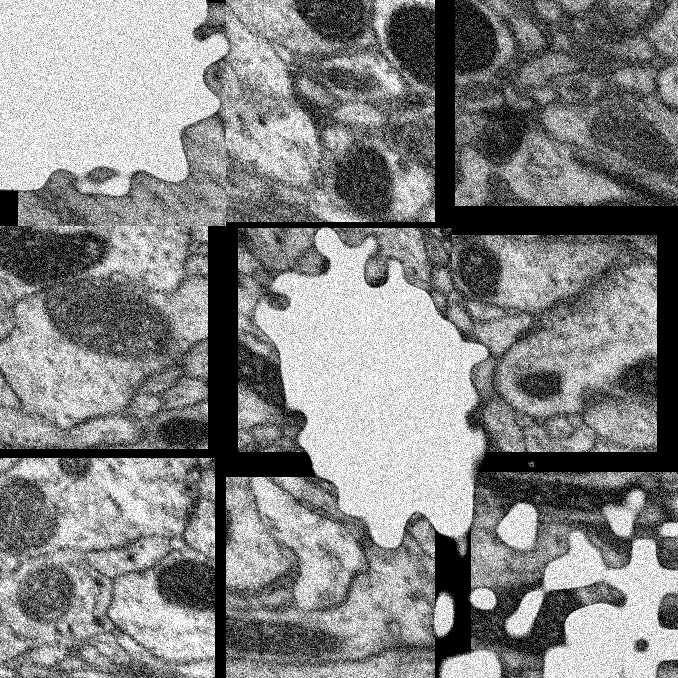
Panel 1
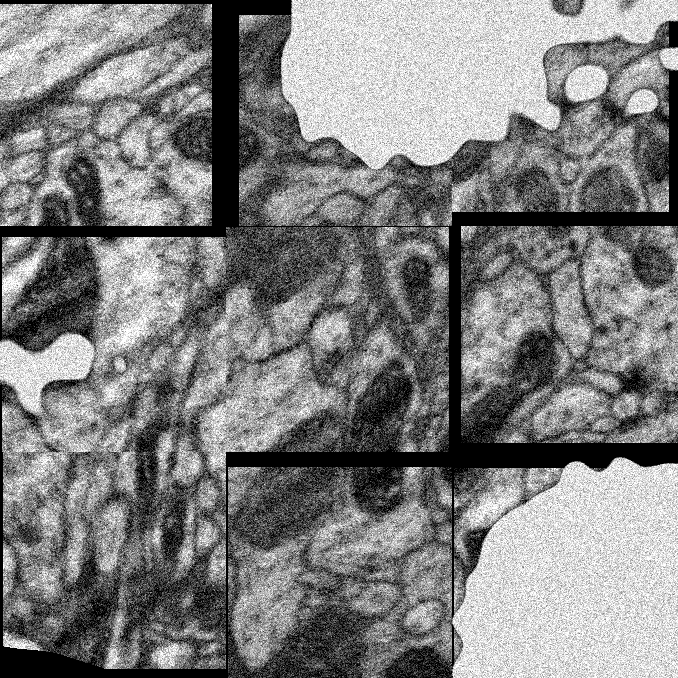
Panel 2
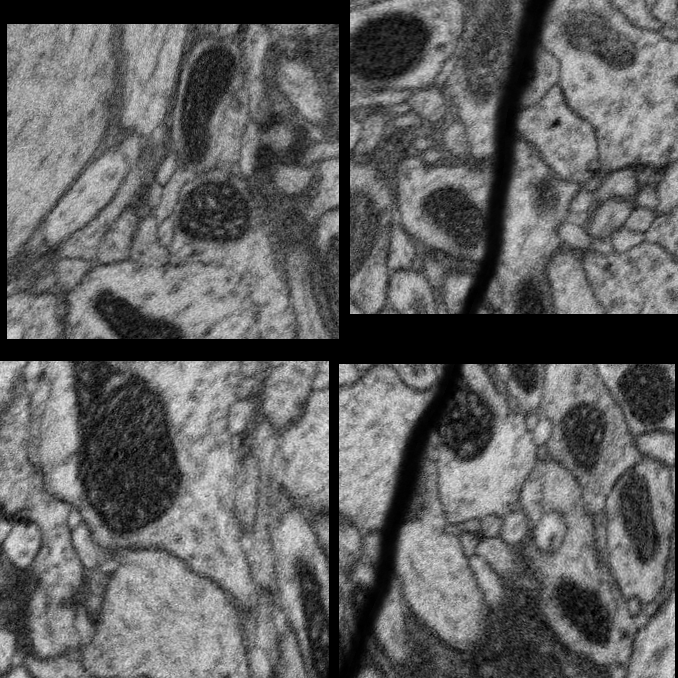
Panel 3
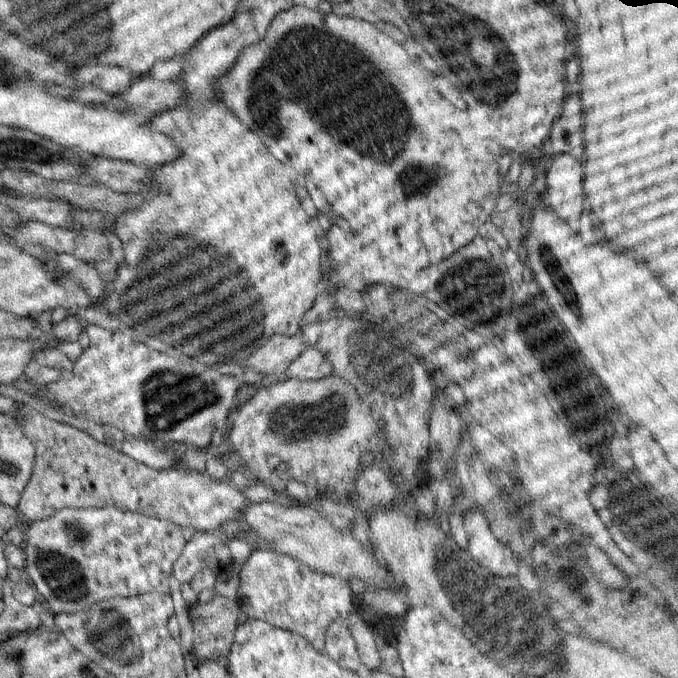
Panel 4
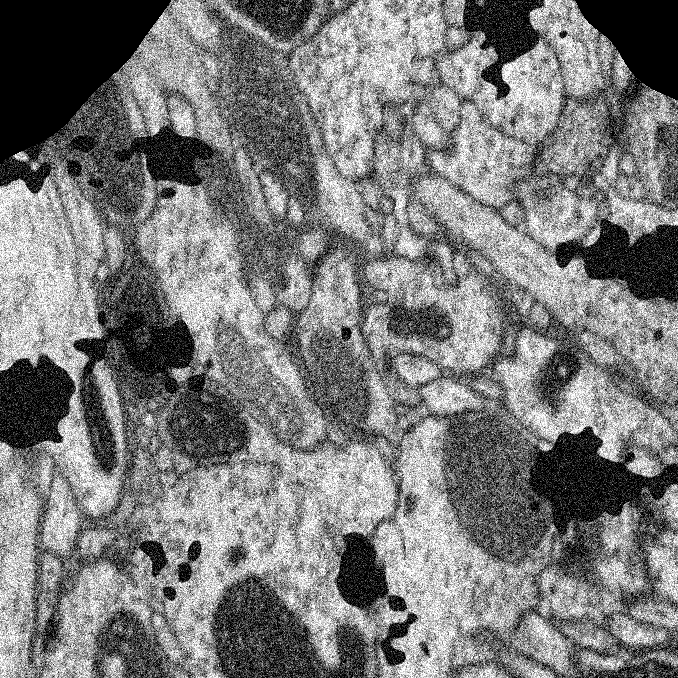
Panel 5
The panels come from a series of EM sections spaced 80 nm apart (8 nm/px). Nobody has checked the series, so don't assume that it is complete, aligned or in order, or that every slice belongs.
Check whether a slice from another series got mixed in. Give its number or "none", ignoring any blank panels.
none

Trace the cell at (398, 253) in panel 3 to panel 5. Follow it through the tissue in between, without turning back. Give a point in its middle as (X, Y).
(415, 373)

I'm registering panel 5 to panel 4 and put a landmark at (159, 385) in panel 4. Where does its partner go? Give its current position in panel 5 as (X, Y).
(554, 412)

